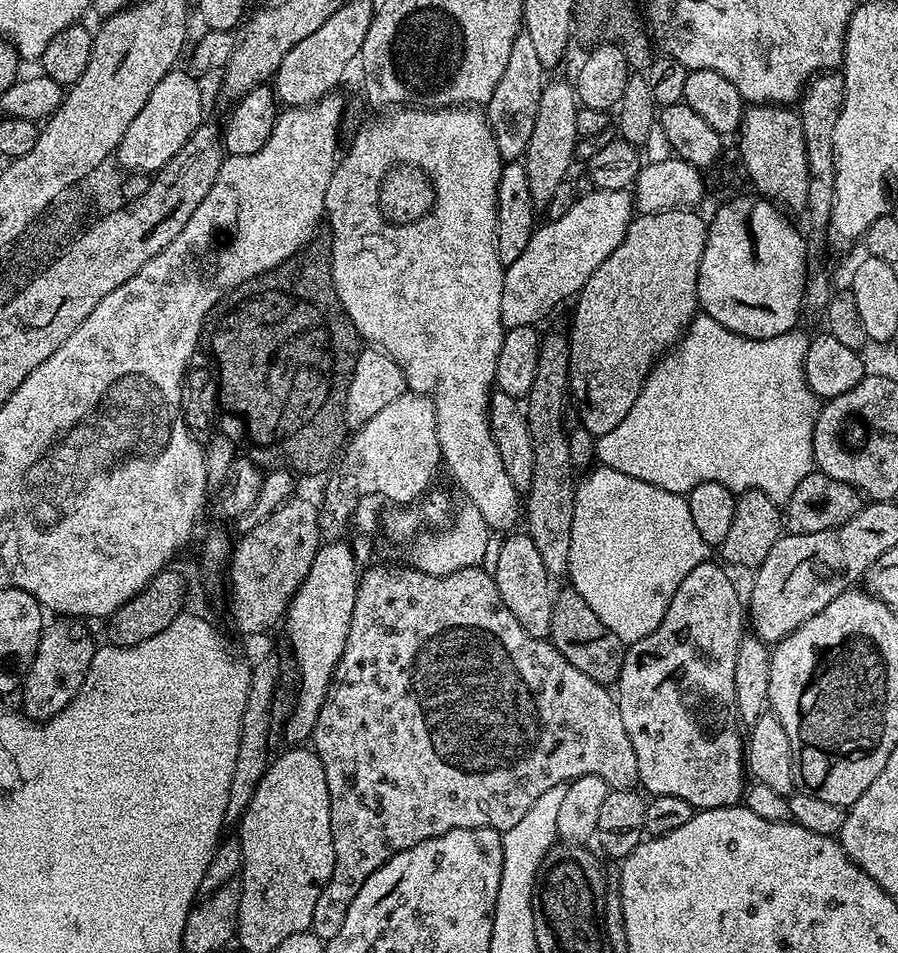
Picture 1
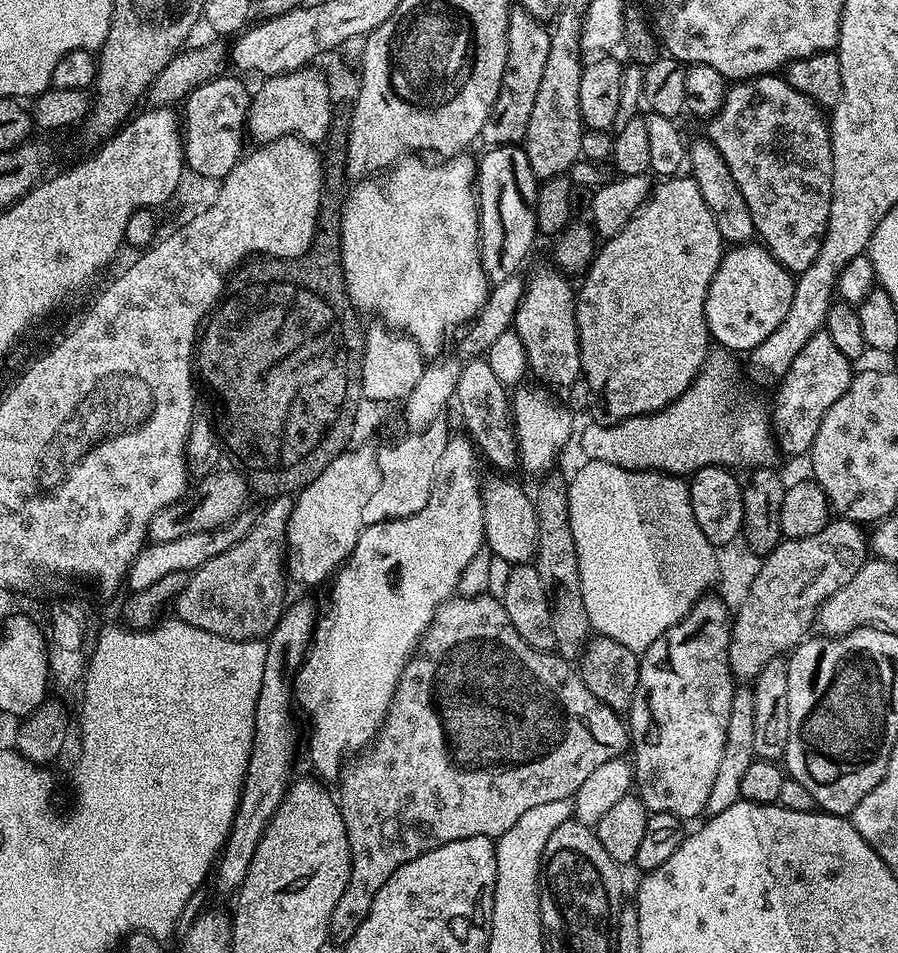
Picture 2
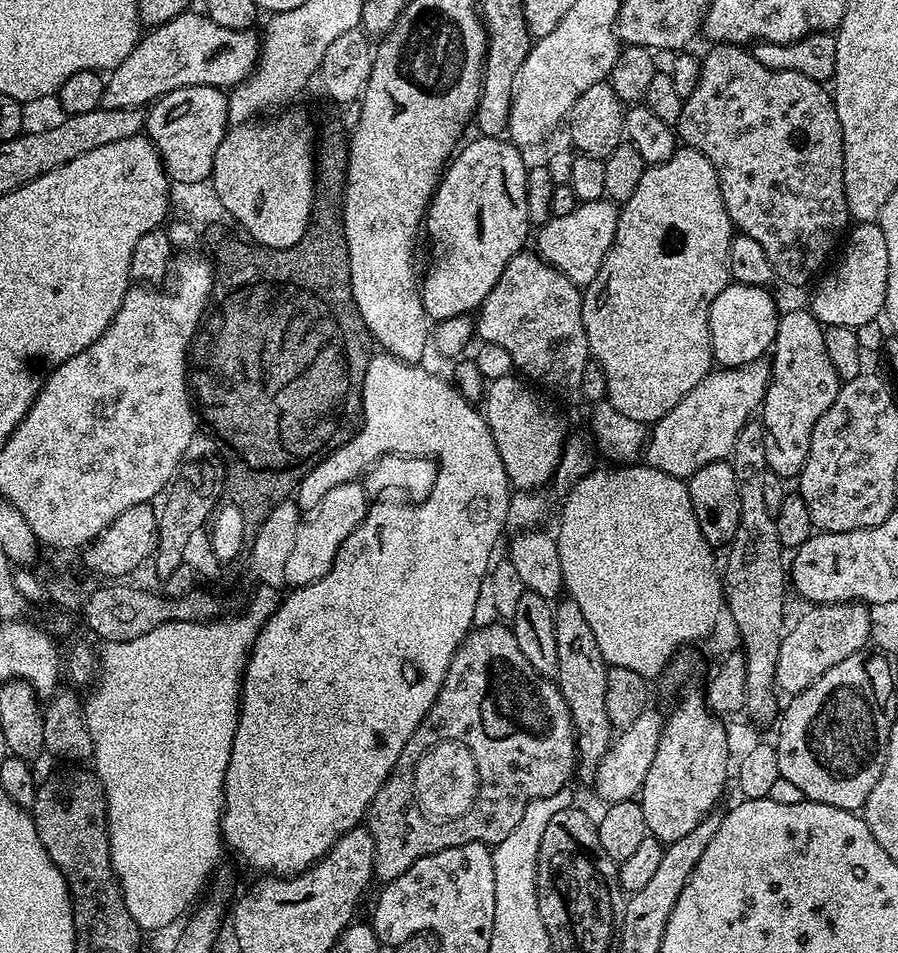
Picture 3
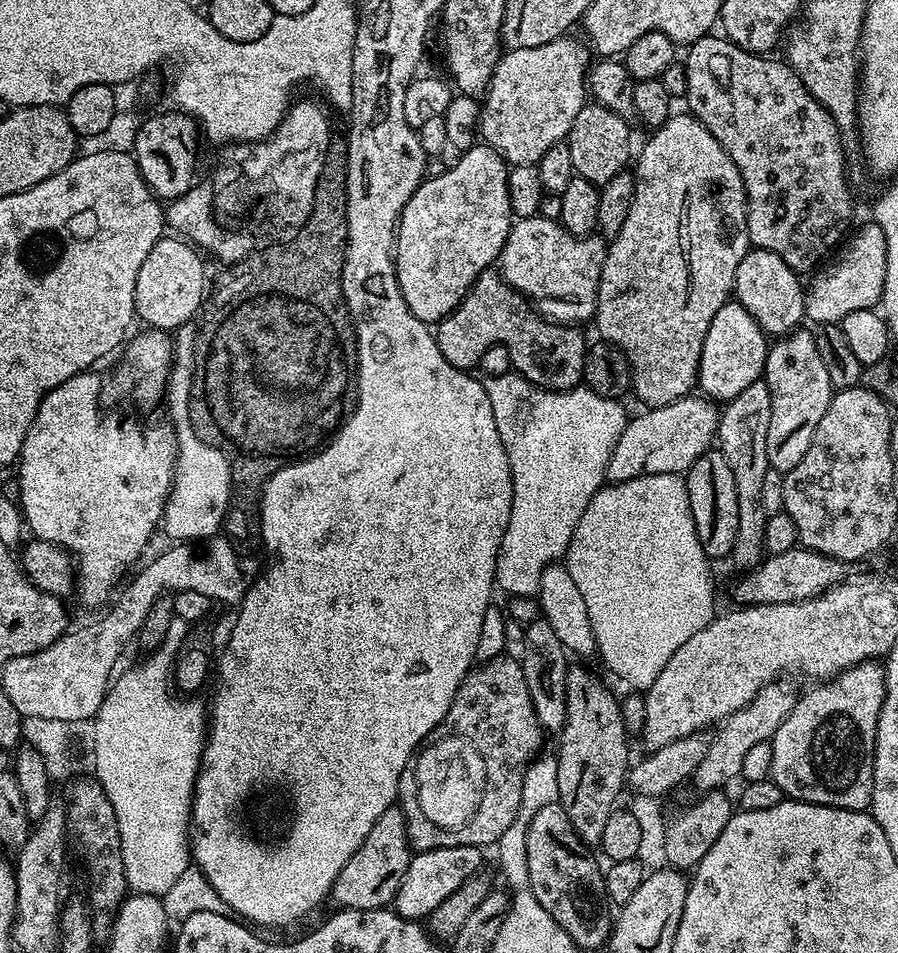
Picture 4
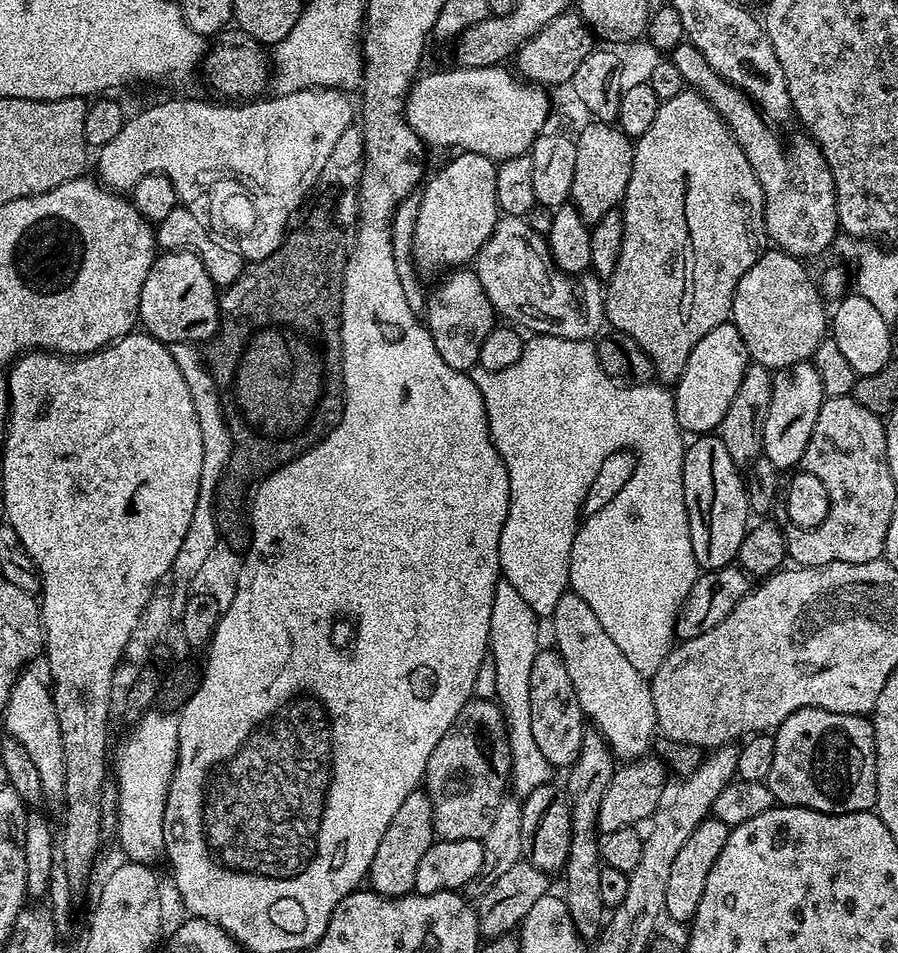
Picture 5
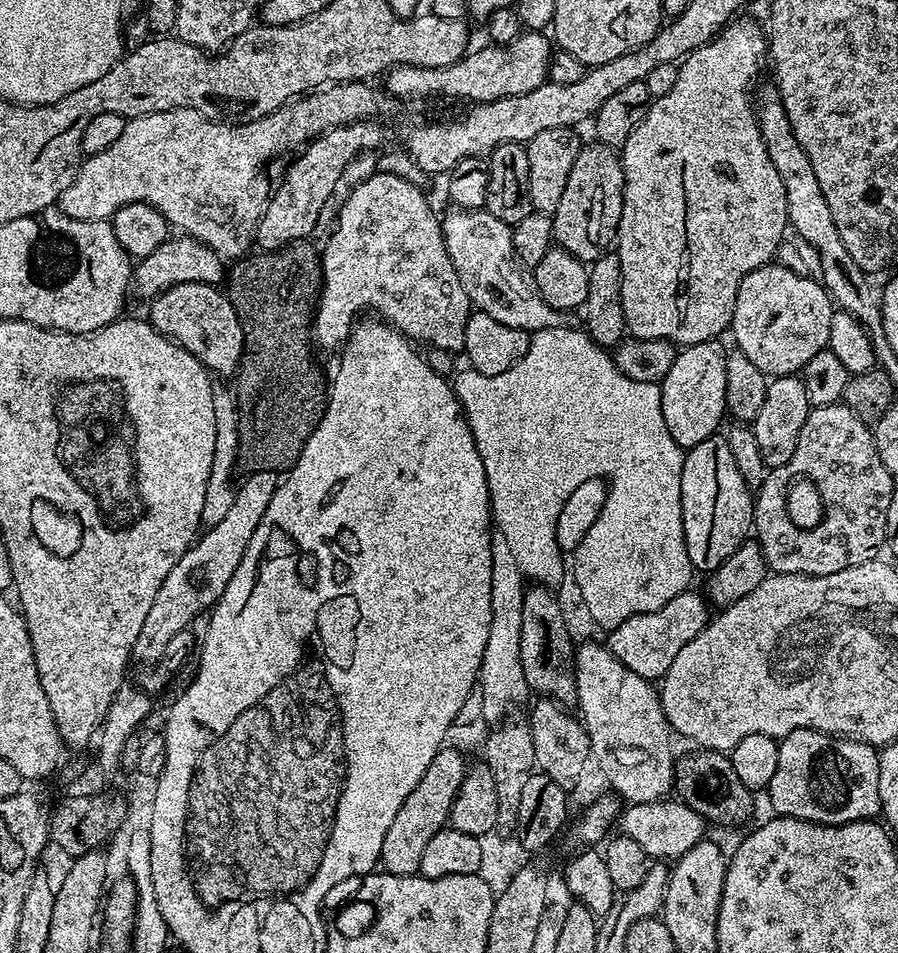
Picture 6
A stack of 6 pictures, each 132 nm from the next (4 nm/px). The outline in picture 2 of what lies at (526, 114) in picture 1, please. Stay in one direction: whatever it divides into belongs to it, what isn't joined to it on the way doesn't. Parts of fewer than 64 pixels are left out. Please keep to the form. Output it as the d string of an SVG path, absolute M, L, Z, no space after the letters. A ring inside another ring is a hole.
M514 6L508 12L508 53L506 54L506 70L502 74L502 86L498 90L498 98L490 110L490 118L486 118L486 126L482 126L482 140L485 145L498 144L523 145L526 138L526 126L530 126L530 114L534 110L534 102L538 95L538 82L542 82L542 73L546 67L546 57L550 55L551 31L543 28L541 19L526 9Z

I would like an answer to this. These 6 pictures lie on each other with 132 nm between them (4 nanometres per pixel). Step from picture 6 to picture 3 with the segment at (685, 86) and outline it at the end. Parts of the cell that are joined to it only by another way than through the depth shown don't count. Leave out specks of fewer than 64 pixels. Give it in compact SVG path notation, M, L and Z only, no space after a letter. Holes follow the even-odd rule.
M687 146L677 147L676 153L666 162L645 167L642 174L642 182L634 186L634 194L630 194L628 200L623 201L618 218L618 230L614 234L614 242L598 270L598 274L583 289L584 301L582 302L582 322L586 326L586 338L591 359L598 364L605 376L605 390L607 403L614 406L614 410L626 414L626 418L634 418L634 422L651 426L661 420L702 378L706 378L713 371L712 343L710 342L710 306L718 294L730 282L728 270L728 251L734 235L734 225L730 214L726 210L726 202L722 202L722 190L718 182L718 174L714 166L710 166L710 158L698 150Z

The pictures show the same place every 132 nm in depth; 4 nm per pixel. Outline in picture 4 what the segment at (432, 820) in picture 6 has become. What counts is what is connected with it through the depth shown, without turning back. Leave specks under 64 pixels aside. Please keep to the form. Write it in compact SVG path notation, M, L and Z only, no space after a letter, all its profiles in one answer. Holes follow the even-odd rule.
M399 806L386 809L382 818L374 822L374 830L366 834L366 842L362 842L362 846L354 850L350 862L342 866L342 874L338 874L330 893L331 903L354 910L389 907L395 901L402 878L406 878L413 855L414 849L408 843L408 823L404 811Z

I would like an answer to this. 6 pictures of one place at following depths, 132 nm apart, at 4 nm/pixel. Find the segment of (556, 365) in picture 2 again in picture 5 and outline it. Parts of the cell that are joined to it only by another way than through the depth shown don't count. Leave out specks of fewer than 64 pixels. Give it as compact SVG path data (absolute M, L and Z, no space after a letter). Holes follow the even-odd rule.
M461 266L445 276L448 277L428 296L426 327L434 338L434 346L438 346L438 354L442 354L442 362L459 372L470 373L478 364L486 334L497 327L496 309L490 298L486 298L486 290L482 290L482 282L478 282L471 267Z

